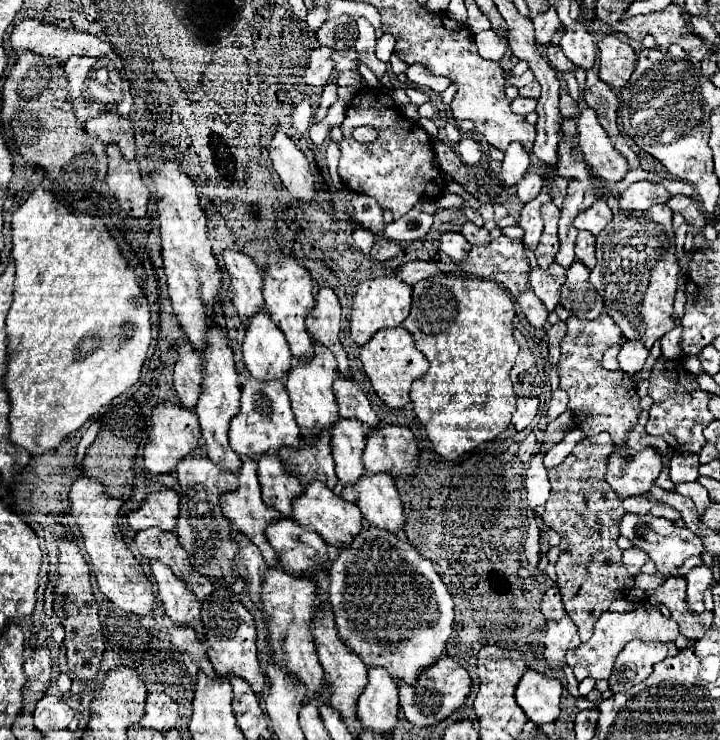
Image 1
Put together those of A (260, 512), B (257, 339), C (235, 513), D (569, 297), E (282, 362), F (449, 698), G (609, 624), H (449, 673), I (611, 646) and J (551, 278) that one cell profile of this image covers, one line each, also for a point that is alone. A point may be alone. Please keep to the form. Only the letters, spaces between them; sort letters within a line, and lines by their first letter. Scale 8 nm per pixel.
A C
B E
D
F H
G I
J

